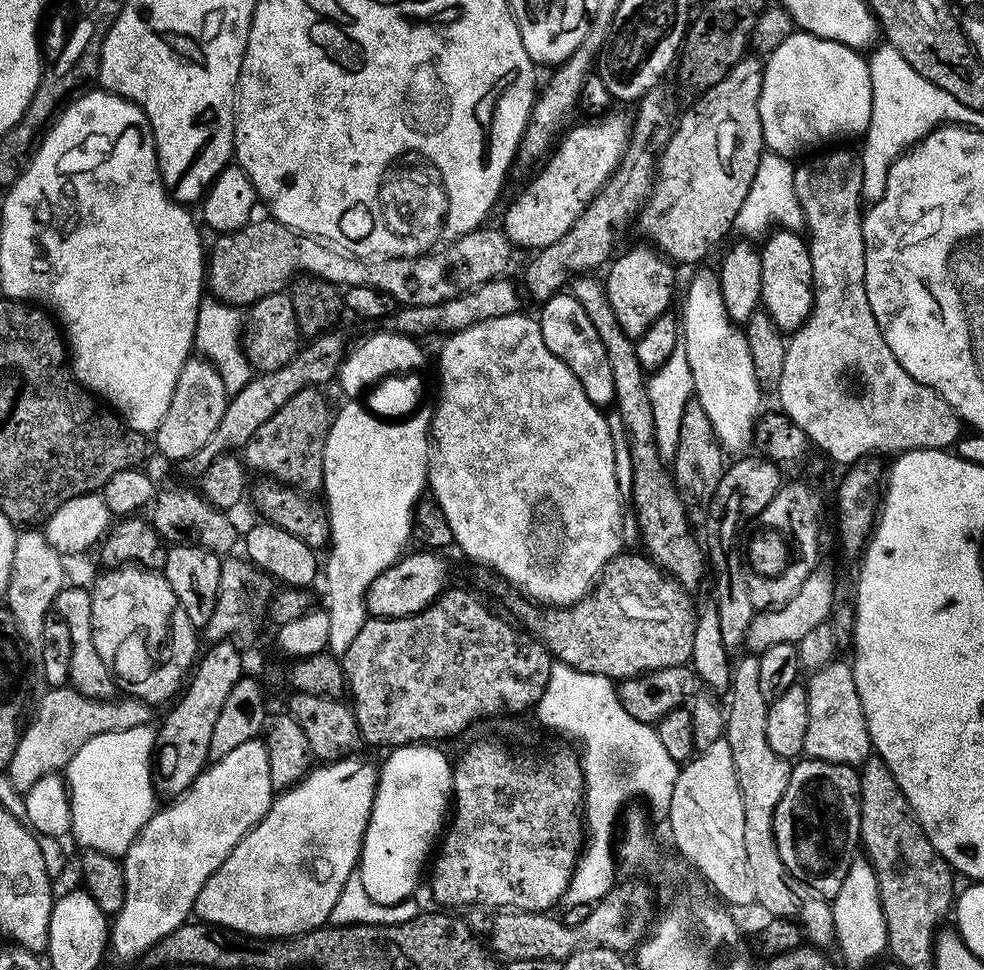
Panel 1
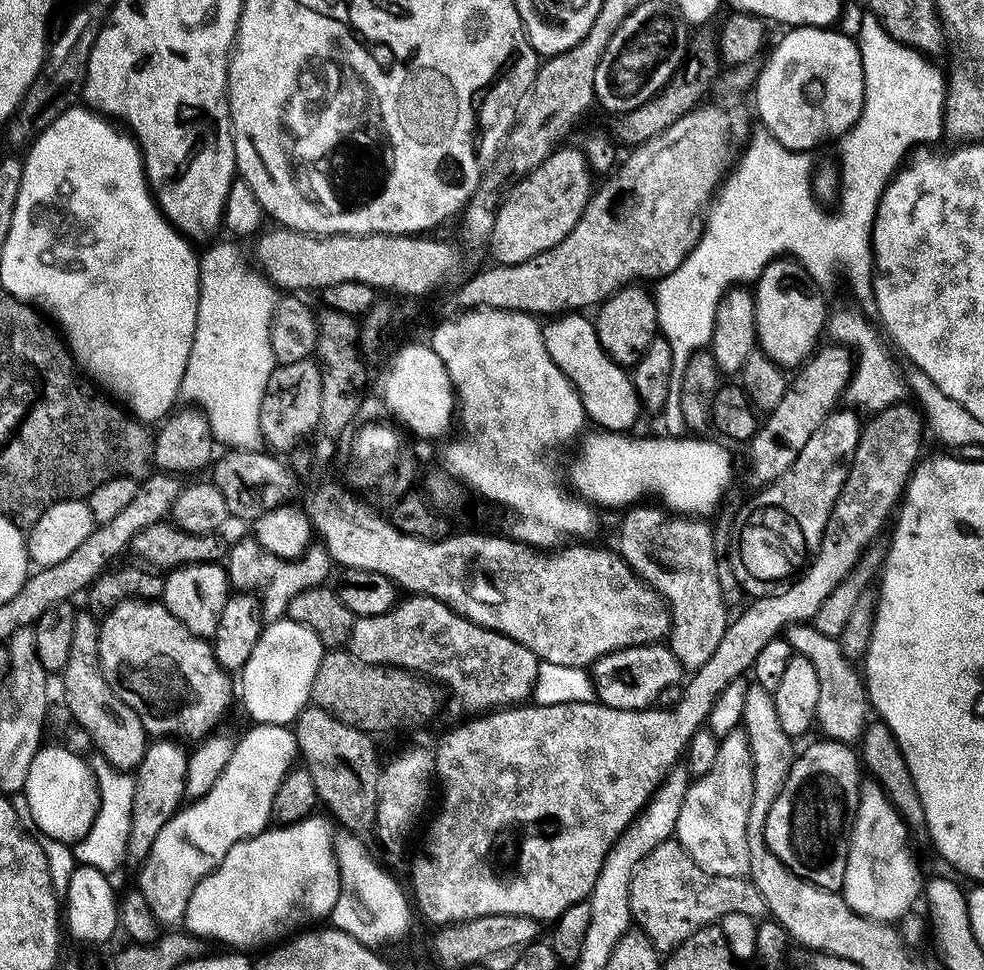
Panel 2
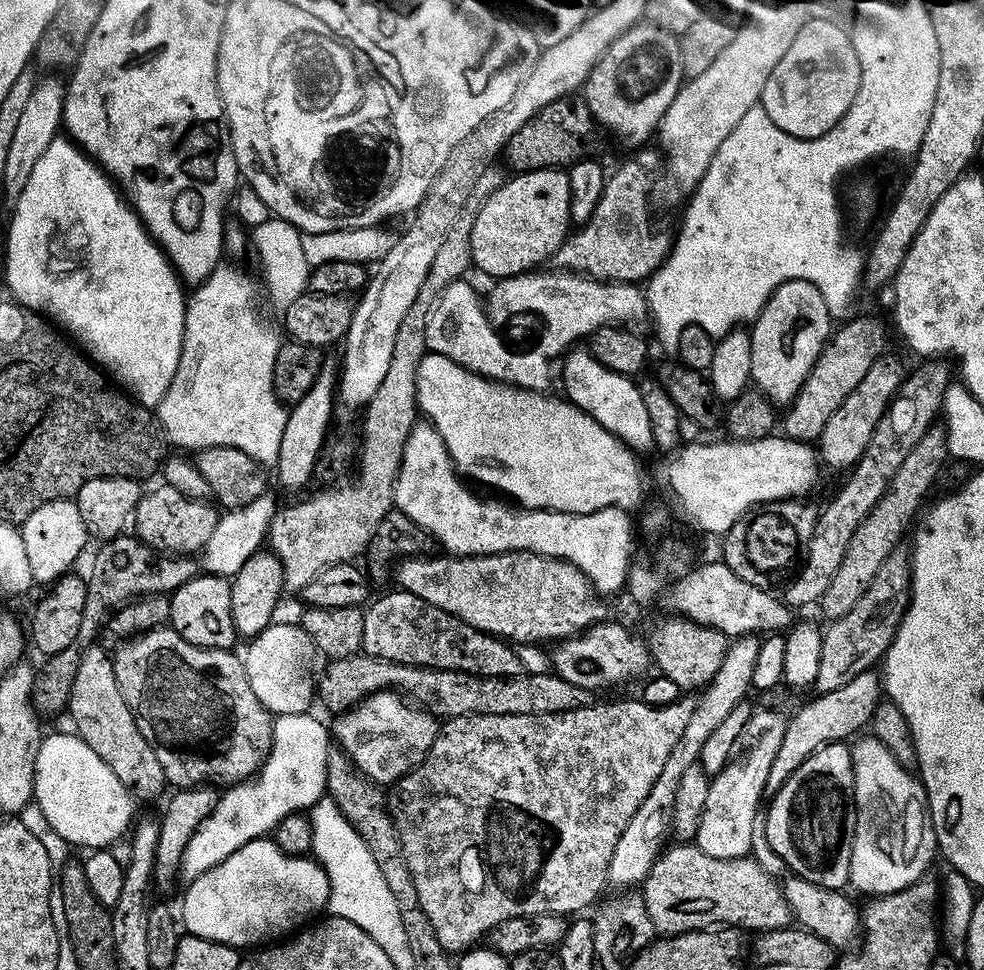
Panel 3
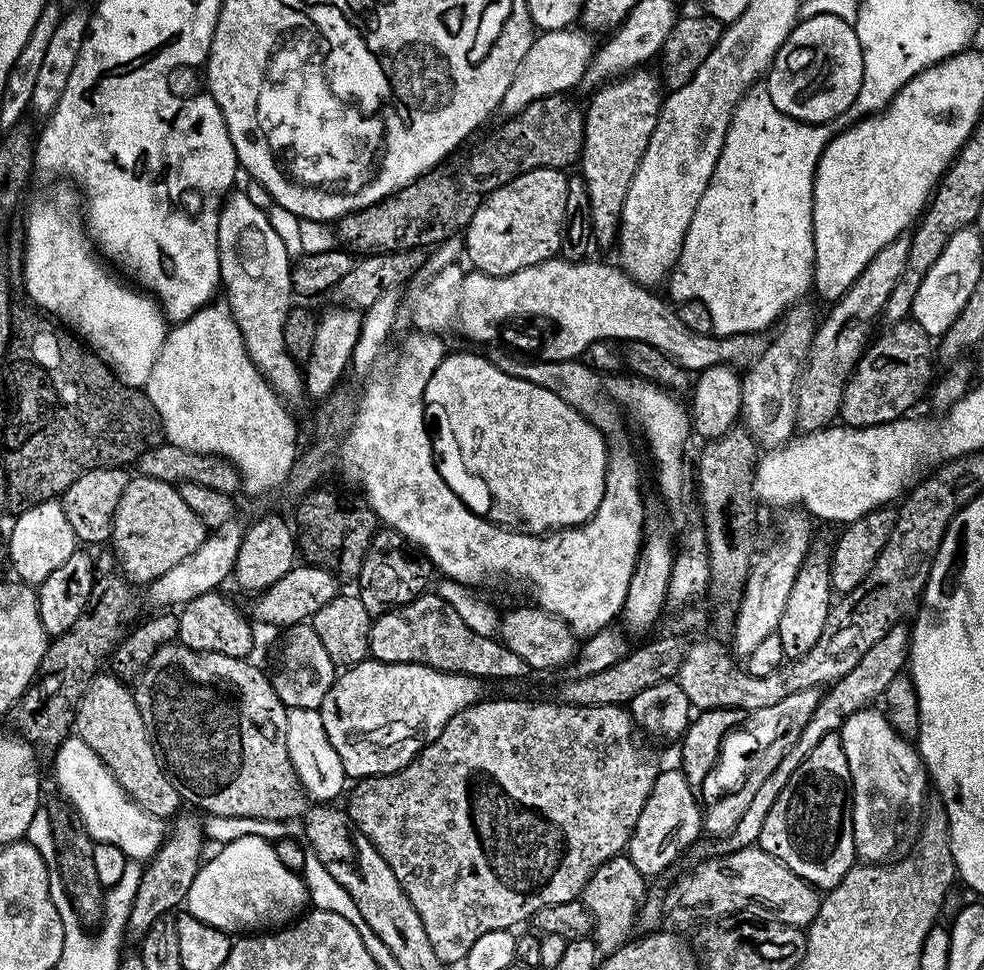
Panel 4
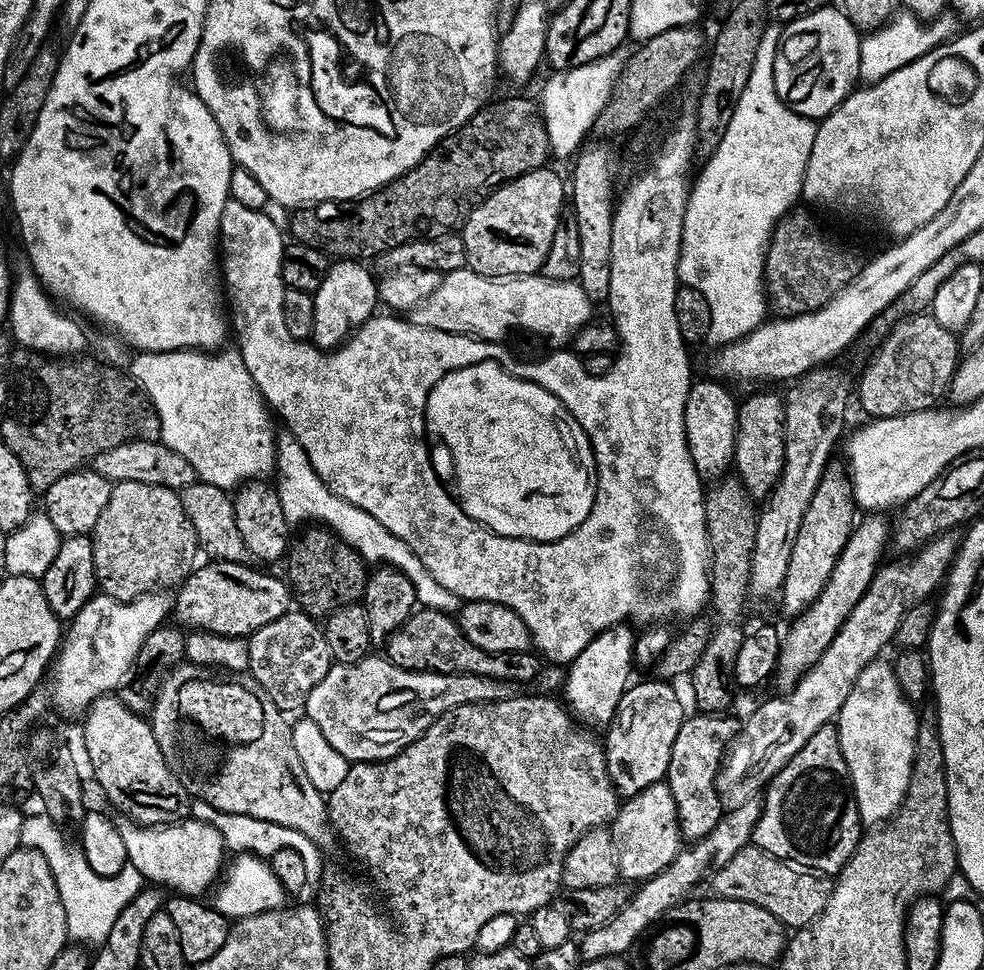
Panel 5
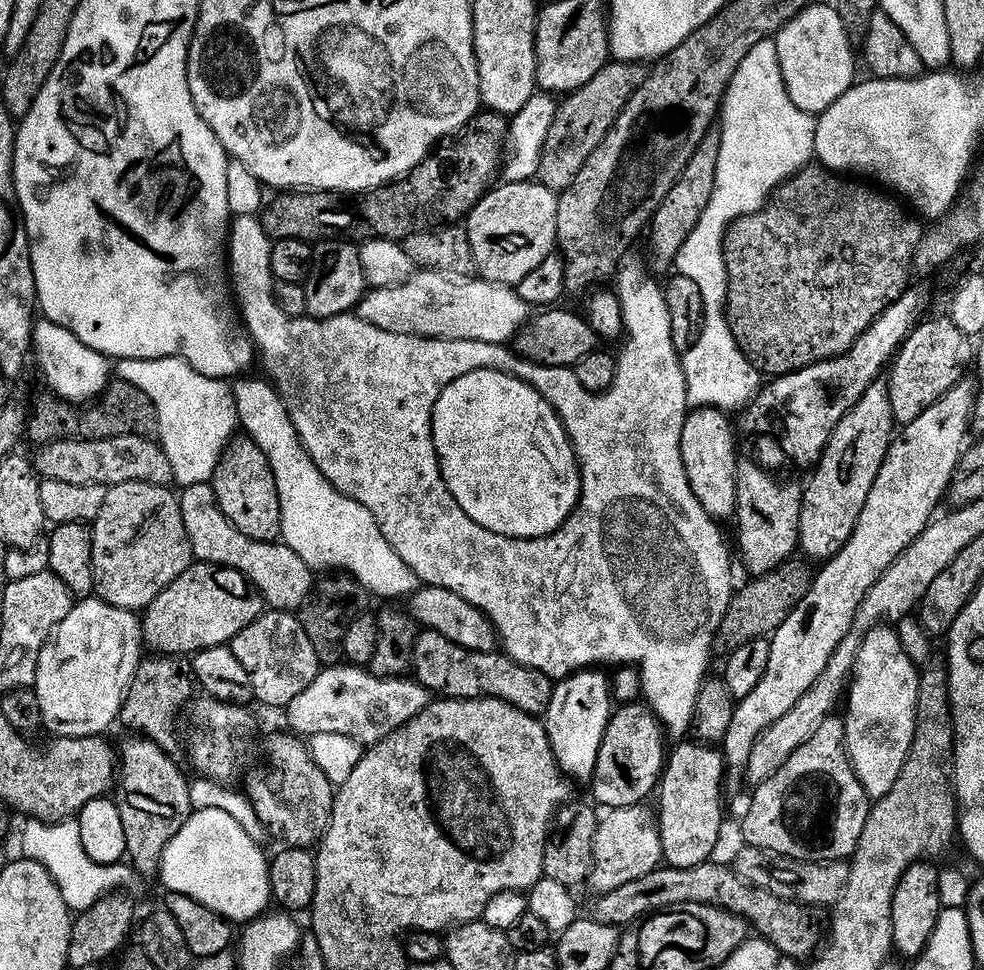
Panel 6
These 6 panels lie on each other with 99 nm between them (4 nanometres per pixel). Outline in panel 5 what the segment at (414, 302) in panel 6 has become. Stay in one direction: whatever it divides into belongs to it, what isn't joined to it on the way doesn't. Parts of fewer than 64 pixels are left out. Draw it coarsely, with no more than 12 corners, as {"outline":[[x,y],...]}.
{"outline":[[443,273],[412,323],[569,343],[593,317],[576,280]]}

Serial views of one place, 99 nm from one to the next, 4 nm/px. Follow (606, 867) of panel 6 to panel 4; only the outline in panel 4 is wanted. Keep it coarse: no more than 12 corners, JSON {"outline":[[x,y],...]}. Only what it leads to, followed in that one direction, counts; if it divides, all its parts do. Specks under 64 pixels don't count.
{"outline":[[679,767],[657,771],[626,855],[646,878],[702,836]]}

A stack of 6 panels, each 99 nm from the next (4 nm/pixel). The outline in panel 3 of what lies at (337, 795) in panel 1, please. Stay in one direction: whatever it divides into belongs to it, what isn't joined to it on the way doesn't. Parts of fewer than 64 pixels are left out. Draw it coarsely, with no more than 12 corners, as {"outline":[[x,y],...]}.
{"outline":[[271,839],[187,881],[187,935],[248,950],[327,905],[328,873]]}

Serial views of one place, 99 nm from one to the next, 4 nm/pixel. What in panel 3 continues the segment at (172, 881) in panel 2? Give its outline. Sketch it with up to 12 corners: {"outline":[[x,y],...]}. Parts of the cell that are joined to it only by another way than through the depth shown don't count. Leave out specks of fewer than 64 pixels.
{"outline":[[304,710],[272,722],[255,778],[194,830],[193,880],[328,787],[330,732]]}

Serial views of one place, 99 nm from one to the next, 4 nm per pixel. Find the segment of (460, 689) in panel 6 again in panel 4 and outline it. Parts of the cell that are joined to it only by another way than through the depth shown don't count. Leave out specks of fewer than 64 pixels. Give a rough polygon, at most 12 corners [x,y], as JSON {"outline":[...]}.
{"outline":[[435,591],[375,617],[371,659],[492,680],[529,675]]}

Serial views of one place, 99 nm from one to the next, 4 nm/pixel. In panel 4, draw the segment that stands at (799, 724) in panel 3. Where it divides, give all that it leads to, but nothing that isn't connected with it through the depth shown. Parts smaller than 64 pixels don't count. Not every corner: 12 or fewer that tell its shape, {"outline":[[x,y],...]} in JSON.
{"outline":[[896,624],[821,695],[810,722],[727,836],[697,840],[703,862],[753,847],[806,754],[875,705],[908,663]]}

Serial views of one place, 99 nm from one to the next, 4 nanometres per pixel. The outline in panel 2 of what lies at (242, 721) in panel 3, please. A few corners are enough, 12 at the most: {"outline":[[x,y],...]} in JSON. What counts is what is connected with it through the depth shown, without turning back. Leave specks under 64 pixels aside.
{"outline":[[163,602],[98,624],[106,682],[152,738],[234,704],[213,645]]}

